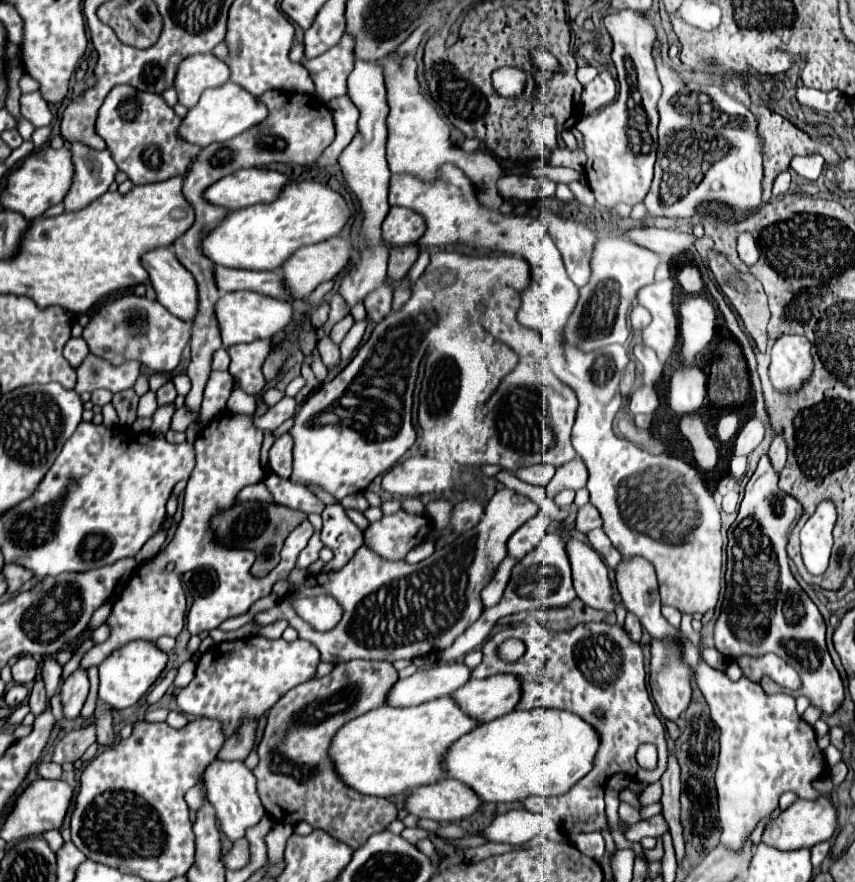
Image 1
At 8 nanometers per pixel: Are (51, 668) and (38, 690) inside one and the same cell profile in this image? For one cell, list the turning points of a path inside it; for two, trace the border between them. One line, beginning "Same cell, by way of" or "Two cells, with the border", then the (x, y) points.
Two cells, with the border (44, 660), (44, 665), (42, 668), (42, 678), (45, 684), (46, 696), (49, 702)

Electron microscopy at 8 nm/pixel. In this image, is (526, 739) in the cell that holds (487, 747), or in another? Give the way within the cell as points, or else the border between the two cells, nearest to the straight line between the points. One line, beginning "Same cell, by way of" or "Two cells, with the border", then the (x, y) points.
Same cell, by way of (506, 744)

